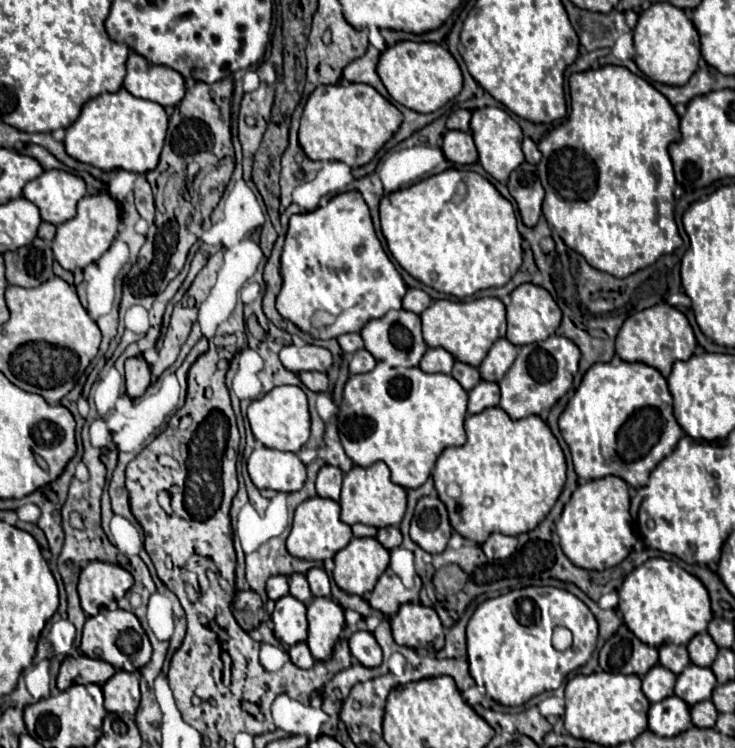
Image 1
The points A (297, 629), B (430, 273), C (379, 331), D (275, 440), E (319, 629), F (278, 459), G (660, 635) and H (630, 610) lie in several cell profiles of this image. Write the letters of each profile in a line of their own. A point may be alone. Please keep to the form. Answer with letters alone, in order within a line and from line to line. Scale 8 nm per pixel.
A
B
C
D
E
F
G H

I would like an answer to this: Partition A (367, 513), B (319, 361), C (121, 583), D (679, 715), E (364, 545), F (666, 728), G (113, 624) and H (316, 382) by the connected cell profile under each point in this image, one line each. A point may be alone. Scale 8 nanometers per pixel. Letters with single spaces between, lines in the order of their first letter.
A
B
C
D F
E
G
H

